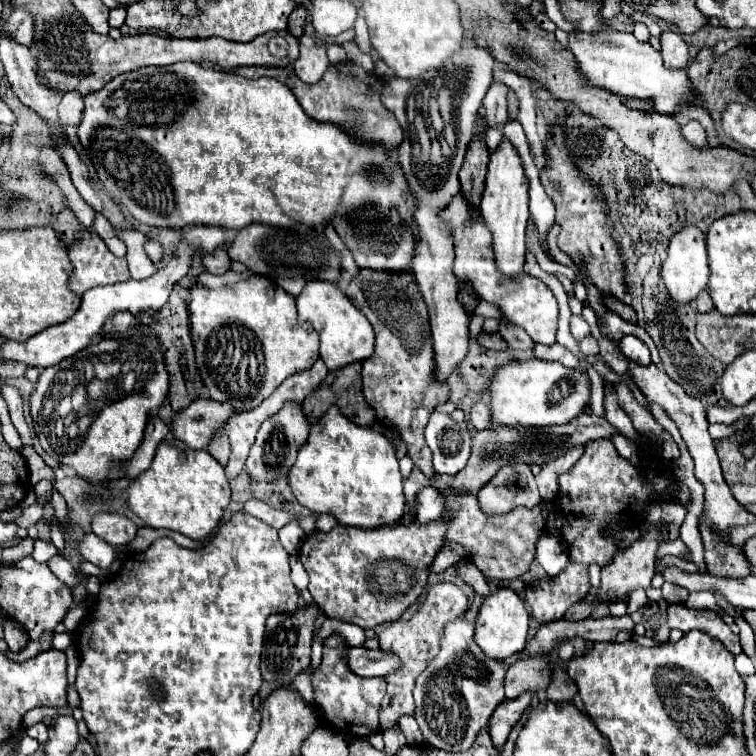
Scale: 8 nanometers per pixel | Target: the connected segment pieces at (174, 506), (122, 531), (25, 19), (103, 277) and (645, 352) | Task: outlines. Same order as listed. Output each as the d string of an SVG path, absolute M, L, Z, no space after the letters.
M162 442L156 450L150 470L142 472L126 488L128 508L152 528L168 528L192 540L202 540L220 522L228 502L230 484L224 476L224 466L216 462L206 450L178 448Z
M98 512L92 518L92 532L112 546L122 546L136 536L138 526L122 514Z
M14 10L12 16L8 18L6 30L10 36L14 36L20 44L30 46L32 44L32 36L34 36L34 14L30 14L28 10Z
M94 230L80 234L80 238L70 248L68 256L74 264L70 290L74 290L76 294L82 294L94 286L130 280L126 258L114 256Z
M636 336L622 338L622 354L638 364L650 364L650 350L648 346Z

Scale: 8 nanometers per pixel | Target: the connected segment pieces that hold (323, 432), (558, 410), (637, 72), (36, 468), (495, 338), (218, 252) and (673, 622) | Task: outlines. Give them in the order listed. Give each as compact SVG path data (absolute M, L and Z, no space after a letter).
M336 406L318 418L310 426L308 440L298 448L298 460L288 474L288 484L296 500L314 514L332 514L340 524L356 528L376 528L394 524L406 512L406 500L402 492L402 474L398 468L398 458L394 454L394 444L380 432L370 428L354 426Z
M516 360L500 366L492 384L492 420L494 424L522 424L522 426L552 426L566 424L580 416L592 396L590 376L580 368L566 368L558 362L544 360Z
M602 24L598 32L570 32L568 50L574 54L574 62L582 78L598 88L610 90L620 98L642 98L654 100L660 114L674 114L680 102L698 104L690 90L684 70L666 70L662 66L662 56L648 42L638 42L634 34L620 32L610 24Z
M22 448L22 456L26 458L26 464L28 464L28 470L30 470L30 482L36 484L38 480L46 478L54 484L54 472L52 468L36 454L34 448Z
M496 332L496 334L480 334L478 336L478 342L484 346L484 348L490 348L490 350L506 350L506 342L504 338Z
M216 248L212 254L200 254L200 256L206 270L212 274L224 274L230 268L230 258L224 248Z
M670 604L666 612L666 624L682 632L704 630L706 634L718 638L732 654L740 654L740 638L730 630L730 626L714 610L694 610L684 604Z

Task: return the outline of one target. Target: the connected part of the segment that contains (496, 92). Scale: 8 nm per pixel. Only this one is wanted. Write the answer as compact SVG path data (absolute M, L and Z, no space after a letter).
M492 82L486 98L484 98L484 114L488 126L496 124L506 124L508 122L508 110L506 110L506 96L508 96L508 86L502 82Z

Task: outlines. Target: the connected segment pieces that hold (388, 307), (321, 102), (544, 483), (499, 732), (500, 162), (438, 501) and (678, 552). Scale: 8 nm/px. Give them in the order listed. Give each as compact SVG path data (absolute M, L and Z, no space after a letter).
M362 268L360 274L346 288L346 296L352 304L370 320L376 346L374 354L362 362L362 392L366 402L374 408L378 420L408 444L408 456L414 466L430 476L438 476L432 468L432 454L424 440L424 428L434 408L448 400L448 384L436 384L432 380L434 354L430 342L428 310L422 294L410 274L384 274Z
M346 62L346 74L336 70L334 66L330 68L330 72L324 74L324 78L318 84L302 84L302 80L294 74L292 66L288 68L266 68L266 66L238 66L238 68L230 68L228 72L232 74L240 74L246 78L260 78L260 76L270 76L276 78L280 82L284 82L294 96L298 98L300 106L304 108L304 112L318 120L318 122L334 122L342 128L346 128L354 138L362 138L368 142L380 142L388 148L398 146L402 142L402 128L396 120L396 116L386 110L380 102L380 90L384 80L376 78L374 74L364 72L360 66Z
M582 448L570 450L568 454L564 454L564 456L556 458L554 462L548 462L542 466L542 472L536 476L542 500L552 502L558 496L558 476L564 474L566 470L570 470L576 464L576 460L582 456L582 452L584 452Z
M520 694L520 698L514 698L514 700L504 700L492 714L490 718L490 736L492 736L492 742L500 748L512 726L520 720L522 712L530 706L532 702L532 694Z
M502 140L498 144L498 148L490 152L486 188L482 192L480 212L482 212L482 218L488 224L492 238L494 238L494 252L496 252L498 270L506 276L518 276L524 270L524 254L526 254L524 230L526 230L526 224L530 218L528 186L530 186L530 180L524 172L522 158L520 158L518 150L512 146L510 140Z
M424 488L418 496L418 510L416 510L416 520L414 524L422 526L422 524L430 524L432 518L440 518L442 516L442 498L440 492L434 488Z
M678 538L673 542L664 542L656 552L656 558L659 560L665 555L674 555L676 557L681 557L683 554L689 552L686 545Z

